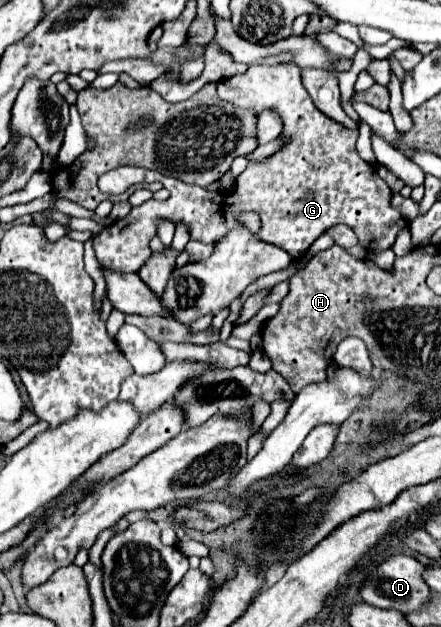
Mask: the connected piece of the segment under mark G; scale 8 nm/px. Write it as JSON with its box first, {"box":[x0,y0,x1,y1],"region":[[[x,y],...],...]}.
{"box":[94,64,408,272],"region":[[[280,64],[280,66],[250,66],[244,74],[226,78],[222,82],[218,82],[218,96],[222,100],[228,100],[236,106],[242,108],[254,108],[258,114],[264,108],[274,108],[280,112],[282,120],[284,120],[284,136],[290,138],[288,146],[282,148],[278,154],[274,154],[272,158],[268,158],[266,162],[260,164],[248,164],[248,168],[238,176],[238,186],[234,192],[224,194],[224,202],[216,202],[216,192],[208,192],[204,188],[198,186],[190,186],[184,184],[176,178],[166,178],[156,172],[156,179],[164,184],[164,188],[170,190],[170,198],[164,202],[156,202],[156,200],[148,200],[142,206],[136,206],[134,210],[130,210],[130,214],[122,220],[116,220],[114,224],[106,226],[96,238],[94,238],[94,252],[98,262],[106,268],[106,270],[114,270],[114,272],[138,272],[138,268],[150,258],[150,246],[148,242],[156,236],[156,220],[160,216],[170,218],[172,222],[186,222],[190,226],[190,238],[200,240],[200,242],[218,242],[220,238],[226,236],[228,230],[234,228],[234,214],[236,210],[254,210],[260,214],[262,218],[262,228],[258,232],[258,238],[262,238],[264,242],[270,242],[278,248],[284,248],[288,254],[292,254],[292,258],[300,258],[308,246],[320,236],[324,234],[328,228],[336,226],[336,224],[346,224],[348,228],[354,230],[354,234],[358,236],[360,244],[366,250],[386,250],[392,248],[396,234],[408,226],[408,222],[398,214],[398,210],[394,210],[390,206],[390,196],[392,190],[388,188],[388,184],[376,174],[374,166],[370,166],[368,162],[364,162],[358,152],[356,152],[356,140],[358,140],[358,130],[354,128],[346,128],[338,122],[334,122],[332,118],[324,116],[314,102],[310,100],[306,88],[302,86],[302,78],[300,78],[300,68],[296,64]]]}

